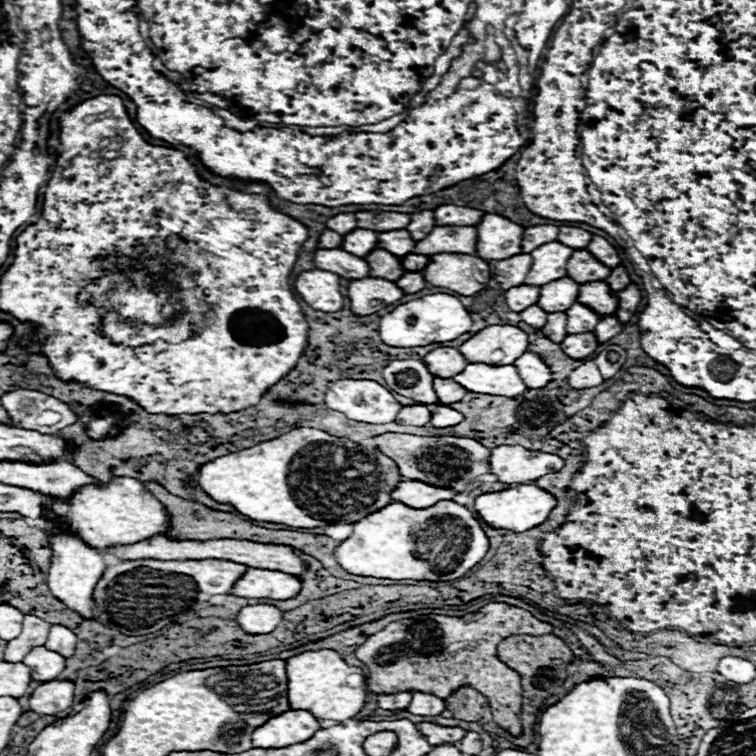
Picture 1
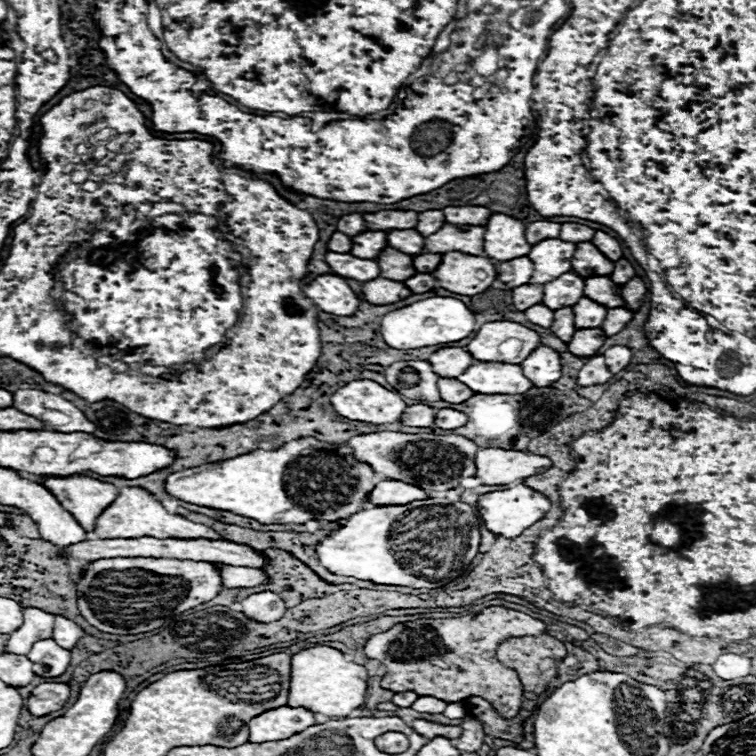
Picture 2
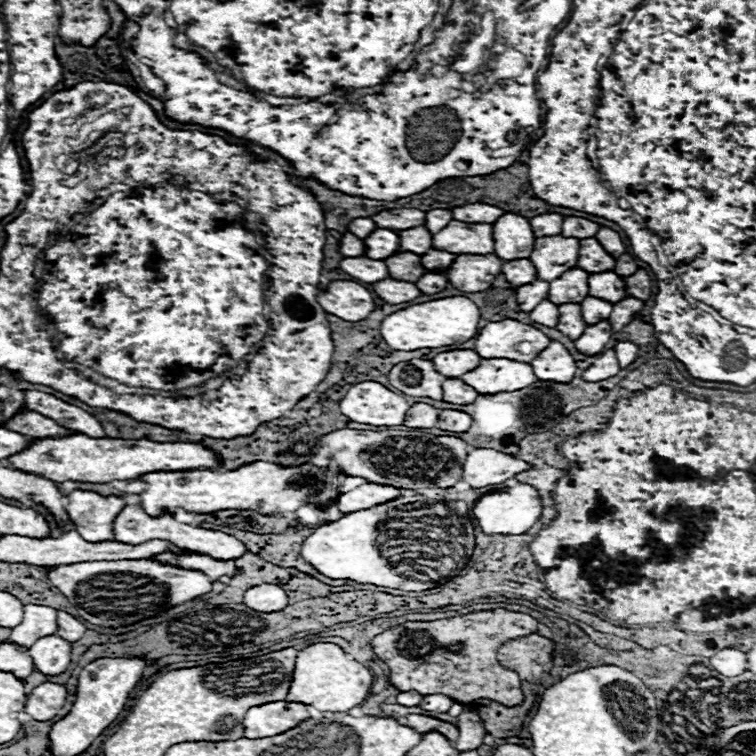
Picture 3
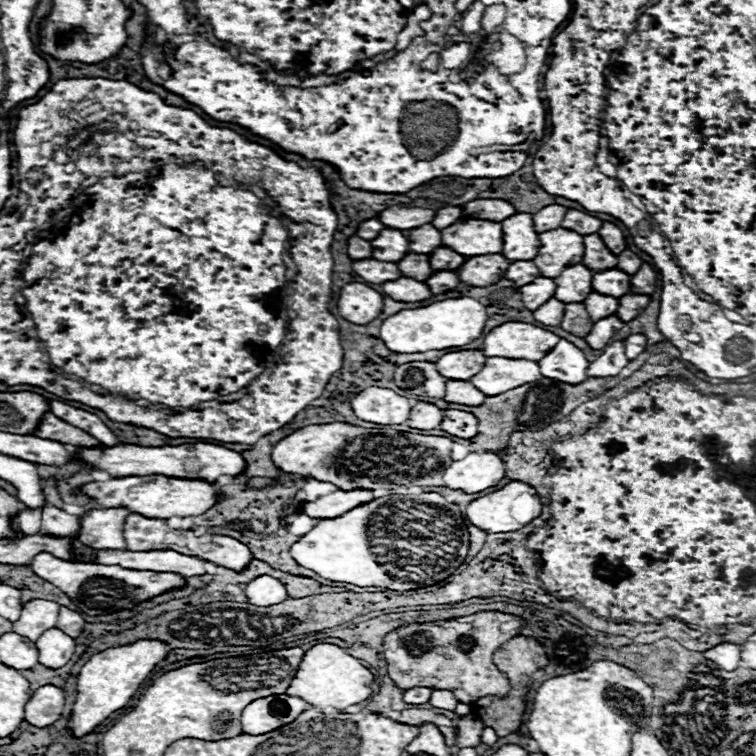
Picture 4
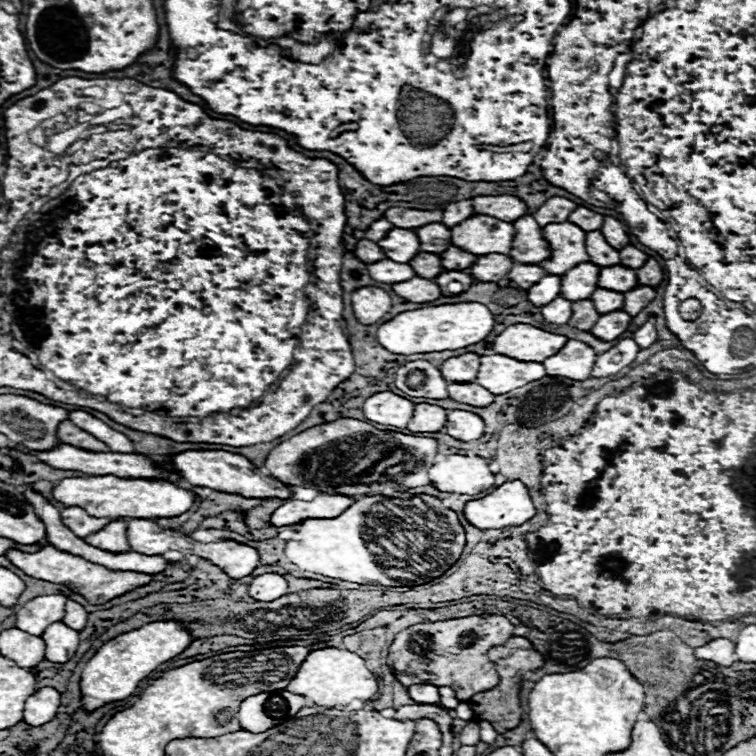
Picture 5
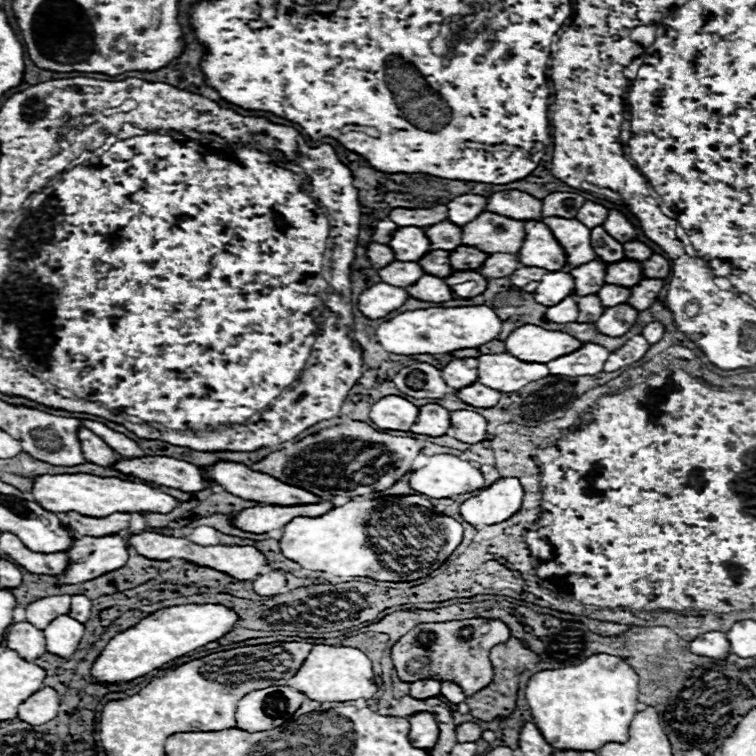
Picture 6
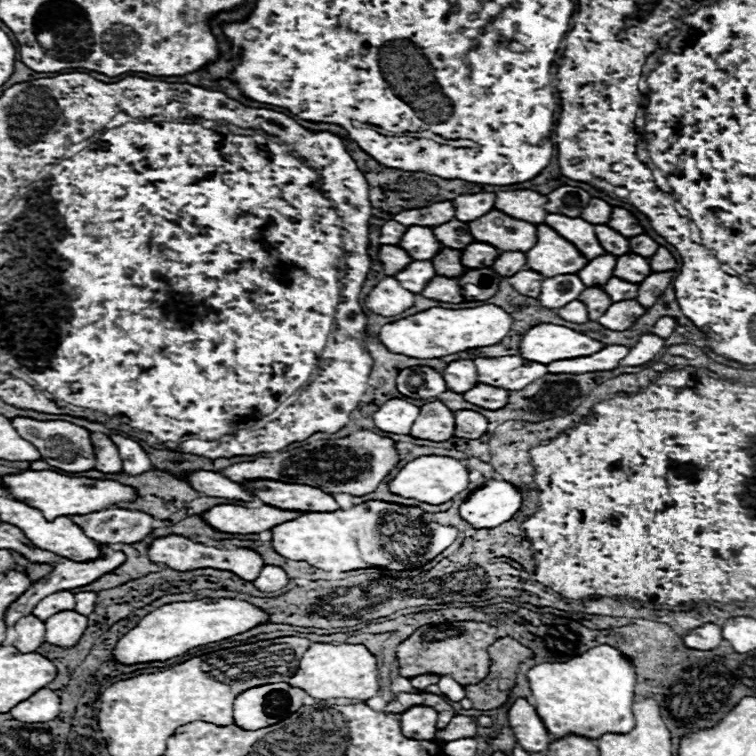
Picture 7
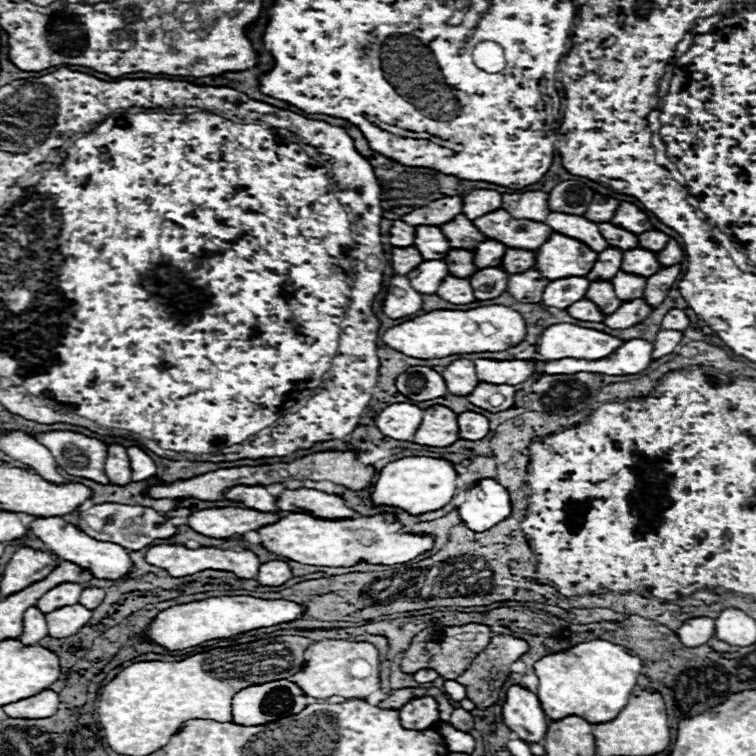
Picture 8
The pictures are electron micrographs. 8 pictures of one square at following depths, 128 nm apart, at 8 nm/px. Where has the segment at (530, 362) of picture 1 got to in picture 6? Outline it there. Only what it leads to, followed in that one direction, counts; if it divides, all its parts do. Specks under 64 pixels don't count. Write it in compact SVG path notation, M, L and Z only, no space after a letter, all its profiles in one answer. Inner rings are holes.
M586 342L578 352L562 356L560 360L552 360L546 366L554 376L594 376L602 372L606 356L610 356L610 352L604 346Z

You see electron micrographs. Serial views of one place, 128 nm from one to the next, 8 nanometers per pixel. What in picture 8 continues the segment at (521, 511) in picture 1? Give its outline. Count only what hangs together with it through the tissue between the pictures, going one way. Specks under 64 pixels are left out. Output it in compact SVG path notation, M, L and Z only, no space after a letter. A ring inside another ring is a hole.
M482 478L466 488L466 500L458 506L458 512L470 530L482 532L510 514L510 498L496 480Z

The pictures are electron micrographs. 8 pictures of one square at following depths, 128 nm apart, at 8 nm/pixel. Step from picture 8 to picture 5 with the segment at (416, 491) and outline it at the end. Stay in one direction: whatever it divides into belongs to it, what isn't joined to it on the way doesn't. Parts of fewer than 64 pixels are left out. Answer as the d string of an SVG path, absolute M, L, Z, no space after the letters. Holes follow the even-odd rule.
M446 456L430 466L430 486L450 494L478 494L494 484L488 462L480 456Z

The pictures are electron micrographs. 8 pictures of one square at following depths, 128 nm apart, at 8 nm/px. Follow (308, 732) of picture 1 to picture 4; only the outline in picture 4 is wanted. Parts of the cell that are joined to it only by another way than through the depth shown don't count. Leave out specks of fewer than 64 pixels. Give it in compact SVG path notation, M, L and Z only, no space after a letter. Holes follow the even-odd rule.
M274 694L266 698L252 700L242 710L242 730L246 734L266 734L288 722L292 722L298 714L308 710L310 704L298 696Z

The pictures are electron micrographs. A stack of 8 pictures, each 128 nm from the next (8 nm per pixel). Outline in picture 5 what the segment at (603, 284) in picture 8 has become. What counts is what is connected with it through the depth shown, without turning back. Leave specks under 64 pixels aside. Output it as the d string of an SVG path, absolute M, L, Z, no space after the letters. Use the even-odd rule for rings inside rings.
M578 300L572 304L572 318L568 320L568 324L580 330L590 330L596 324L598 316L600 314L596 312L592 300L582 300L582 302Z

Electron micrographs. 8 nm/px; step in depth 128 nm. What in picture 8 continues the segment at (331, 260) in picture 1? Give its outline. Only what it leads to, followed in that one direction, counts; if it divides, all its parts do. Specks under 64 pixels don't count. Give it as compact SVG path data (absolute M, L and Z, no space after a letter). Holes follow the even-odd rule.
M424 260L418 268L414 268L408 278L410 284L414 288L418 288L420 294L436 294L438 284L442 282L442 278L446 278L448 266L444 264L444 260Z

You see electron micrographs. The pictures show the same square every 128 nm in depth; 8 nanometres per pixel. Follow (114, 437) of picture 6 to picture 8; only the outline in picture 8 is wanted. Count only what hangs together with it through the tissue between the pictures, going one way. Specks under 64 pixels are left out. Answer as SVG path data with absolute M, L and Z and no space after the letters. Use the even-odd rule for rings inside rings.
M132 446L128 448L128 456L130 456L130 466L132 466L132 480L140 482L140 480L150 480L156 476L156 464L152 462L152 458L142 452L140 448Z

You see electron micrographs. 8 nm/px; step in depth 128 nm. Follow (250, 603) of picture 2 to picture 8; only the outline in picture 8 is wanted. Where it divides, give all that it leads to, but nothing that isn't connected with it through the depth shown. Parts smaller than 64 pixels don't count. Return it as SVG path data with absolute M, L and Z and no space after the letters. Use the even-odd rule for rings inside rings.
M270 560L260 564L256 580L262 586L280 586L292 578L292 570L284 560Z

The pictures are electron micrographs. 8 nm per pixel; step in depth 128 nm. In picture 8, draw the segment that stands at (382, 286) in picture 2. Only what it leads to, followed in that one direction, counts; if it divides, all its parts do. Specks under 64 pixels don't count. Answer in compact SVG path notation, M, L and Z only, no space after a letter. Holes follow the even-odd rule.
M458 278L458 280L444 280L436 292L442 300L452 302L452 304L470 304L474 302L474 290L468 278Z

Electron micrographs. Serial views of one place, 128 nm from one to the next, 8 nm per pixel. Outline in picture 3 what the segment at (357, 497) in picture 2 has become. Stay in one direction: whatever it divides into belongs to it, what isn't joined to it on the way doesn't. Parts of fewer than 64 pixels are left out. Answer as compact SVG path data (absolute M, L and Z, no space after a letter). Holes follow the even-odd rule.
M254 462L254 464L246 464L238 470L232 472L220 472L220 470L188 470L188 472L150 472L140 476L138 480L146 482L148 488L144 492L138 494L138 502L144 508L144 512L148 512L150 516L160 516L164 512L174 514L176 508L182 508L186 512L192 514L210 514L210 512L218 512L218 510L258 510L262 514L284 514L284 512L296 512L302 504L306 502L316 502L320 504L322 500L336 500L338 494L332 492L332 484L334 482L344 482L346 474L334 474L330 470L320 470L316 466L312 466L310 462L296 466L296 468L282 468L270 462Z

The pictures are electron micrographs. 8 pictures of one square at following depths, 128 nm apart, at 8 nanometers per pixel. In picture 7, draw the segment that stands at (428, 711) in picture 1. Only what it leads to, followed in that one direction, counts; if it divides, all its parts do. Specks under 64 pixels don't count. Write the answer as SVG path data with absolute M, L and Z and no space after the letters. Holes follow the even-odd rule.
M440 676L440 692L448 698L448 700L454 700L454 702L460 702L464 698L464 686L458 684L456 680L452 680L450 676Z

